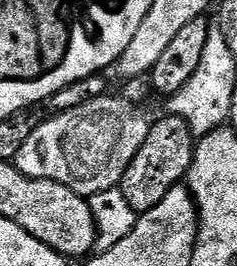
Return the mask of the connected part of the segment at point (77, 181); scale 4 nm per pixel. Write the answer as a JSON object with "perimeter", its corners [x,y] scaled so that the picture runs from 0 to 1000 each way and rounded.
{"perimeter":[[[447,353],[350,398],[316,398],[316,414],[211,432],[177,447],[148,504],[114,519],[97,564],[80,564],[72,583],[68,624],[131,669],[249,684],[363,744],[489,707],[506,695],[536,624],[553,624],[553,594],[586,579],[586,549],[603,549],[629,500],[637,436],[612,414],[591,391],[536,383],[506,353]]]}

